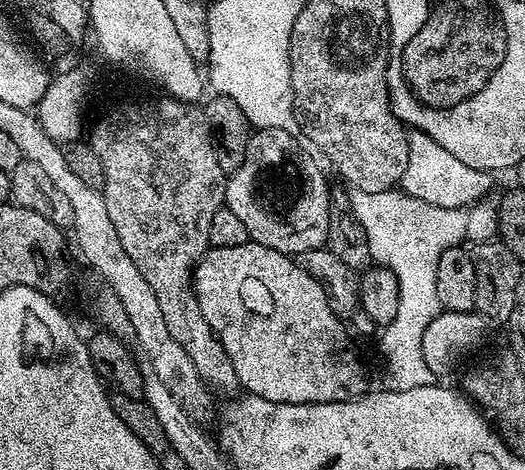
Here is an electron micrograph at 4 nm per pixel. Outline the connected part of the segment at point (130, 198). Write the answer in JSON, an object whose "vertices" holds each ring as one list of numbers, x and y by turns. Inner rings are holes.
{"vertices":[[165,97,162,103,123,111,106,119,95,132,95,147,102,156,101,169,105,169,101,192,110,220,121,239,122,248,153,289,173,341,189,353,189,361,193,361,200,379,208,388,238,392,239,378,233,369,233,361,229,361,229,353,225,353,209,321,205,321,205,313,201,313,201,305,195,296,195,267,211,247,209,224,213,222,213,213,224,206,227,197,228,178,221,165,217,165,207,118,196,104]]}

